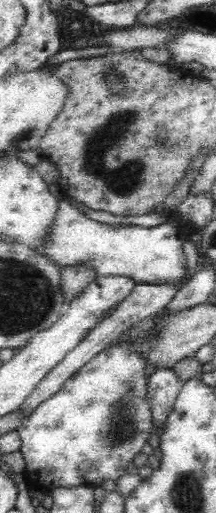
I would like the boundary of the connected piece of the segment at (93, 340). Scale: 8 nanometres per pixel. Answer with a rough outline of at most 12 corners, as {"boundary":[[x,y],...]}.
{"boundary":[[184,240],[174,282],[138,284],[18,408],[20,424],[130,324],[166,310],[198,272],[200,242]]}

